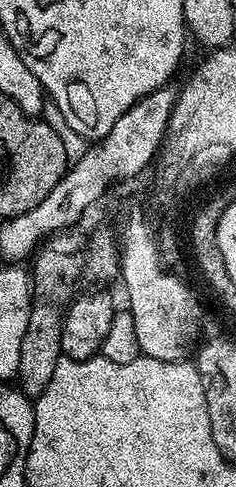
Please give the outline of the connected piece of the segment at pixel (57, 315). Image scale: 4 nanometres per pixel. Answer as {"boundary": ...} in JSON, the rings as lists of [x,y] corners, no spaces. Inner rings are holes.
{"boundary":[[[73,233],[55,234],[47,238],[41,247],[35,252],[33,261],[34,267],[30,269],[32,304],[30,307],[28,327],[20,343],[20,365],[17,368],[18,376],[16,383],[26,397],[36,399],[48,387],[48,382],[52,379],[52,374],[62,356],[62,322],[64,320],[64,308],[73,298],[74,283],[79,280],[83,270],[83,247],[82,239],[78,239]]]}

